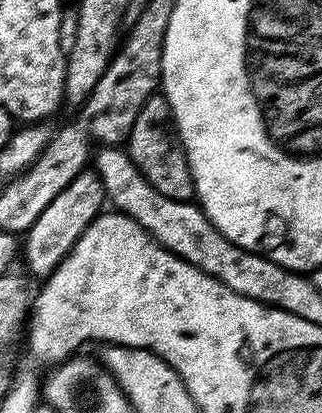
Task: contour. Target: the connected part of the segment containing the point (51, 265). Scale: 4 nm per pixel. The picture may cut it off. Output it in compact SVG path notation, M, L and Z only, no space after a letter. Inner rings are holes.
M90 168L81 171L78 177L46 206L46 210L24 234L22 256L23 259L26 258L31 272L40 276L39 278L46 278L52 273L73 248L74 242L83 234L89 222L103 211L105 202L106 194L97 173Z

